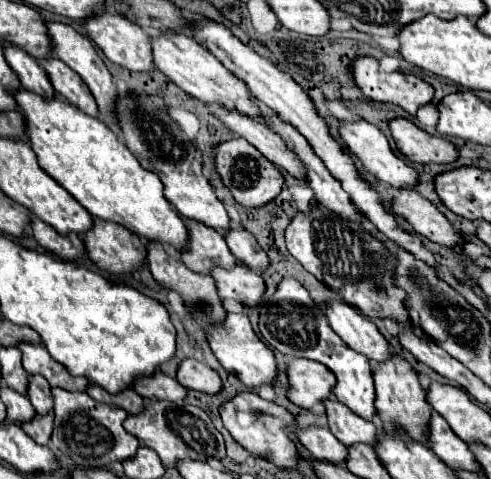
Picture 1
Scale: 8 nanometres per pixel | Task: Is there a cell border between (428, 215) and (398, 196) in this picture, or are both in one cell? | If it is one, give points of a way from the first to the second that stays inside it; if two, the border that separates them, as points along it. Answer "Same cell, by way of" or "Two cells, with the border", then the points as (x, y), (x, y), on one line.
Same cell, by way of (413, 205)

